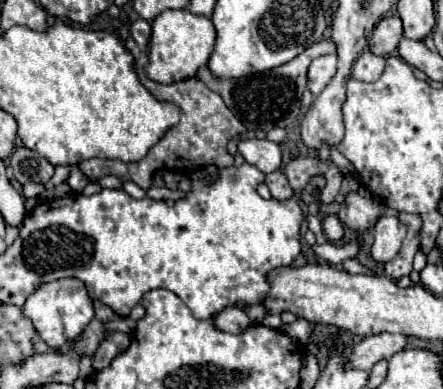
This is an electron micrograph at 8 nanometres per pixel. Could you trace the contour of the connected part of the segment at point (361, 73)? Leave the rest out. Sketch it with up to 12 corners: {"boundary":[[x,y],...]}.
{"boundary":[[362,52],[352,78],[376,82],[386,68],[386,56]]}

